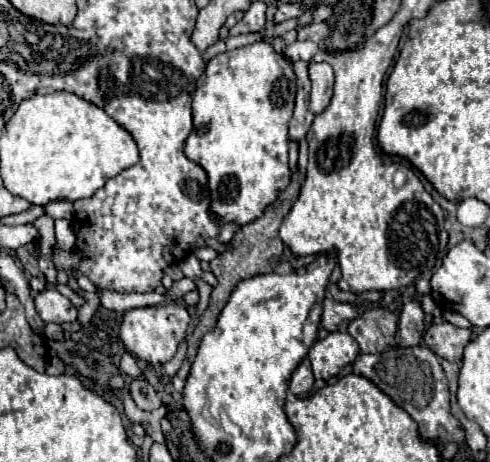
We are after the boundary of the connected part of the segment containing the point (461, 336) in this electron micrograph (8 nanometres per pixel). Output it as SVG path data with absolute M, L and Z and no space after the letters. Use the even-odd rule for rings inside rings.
M442 322L442 324L432 324L426 334L424 334L424 342L440 356L446 358L450 362L458 362L462 360L462 352L466 348L466 344L472 340L472 330L466 328L458 328L450 322Z

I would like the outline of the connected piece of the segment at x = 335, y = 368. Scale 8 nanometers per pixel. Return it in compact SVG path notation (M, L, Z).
M330 332L324 340L316 340L308 350L316 382L330 382L358 354L360 348L348 332Z

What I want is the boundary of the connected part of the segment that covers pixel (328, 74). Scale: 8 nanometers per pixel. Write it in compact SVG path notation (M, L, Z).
M312 64L308 68L310 80L312 80L312 92L310 92L310 104L308 110L312 114L324 112L332 100L332 86L334 86L334 70L330 64Z

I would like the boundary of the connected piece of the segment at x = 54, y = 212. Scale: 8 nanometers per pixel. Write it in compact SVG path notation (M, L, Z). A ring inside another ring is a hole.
M59 200L50 202L45 206L45 212L51 216L54 220L57 219L68 219L73 220L74 208L73 203L66 200Z

